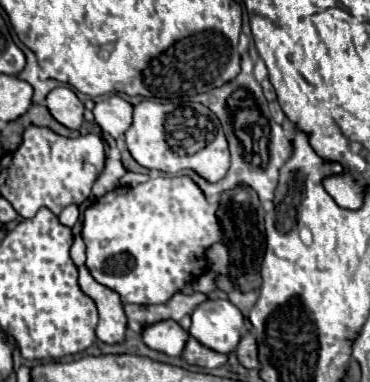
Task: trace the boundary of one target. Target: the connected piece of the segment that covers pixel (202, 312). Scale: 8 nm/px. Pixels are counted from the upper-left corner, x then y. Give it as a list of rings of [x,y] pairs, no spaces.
[[[206,300],[192,314],[190,334],[210,350],[230,354],[236,350],[244,328],[242,312],[228,300]]]

